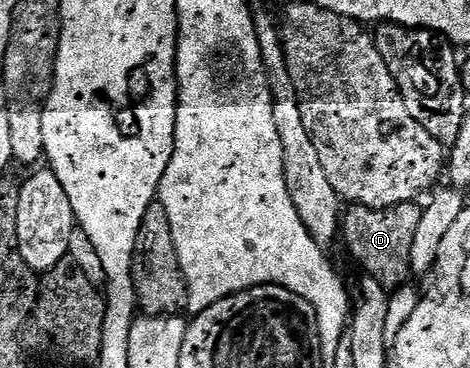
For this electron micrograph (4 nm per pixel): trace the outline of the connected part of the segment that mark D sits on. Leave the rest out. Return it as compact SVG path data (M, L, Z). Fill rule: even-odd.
M417 202L408 204L396 204L390 208L368 208L362 204L354 204L346 207L339 229L340 235L345 236L345 248L349 256L362 269L364 275L375 278L386 290L394 290L411 276L409 263L411 262L411 242L415 242L415 230L419 230L419 218L421 217L422 205Z

